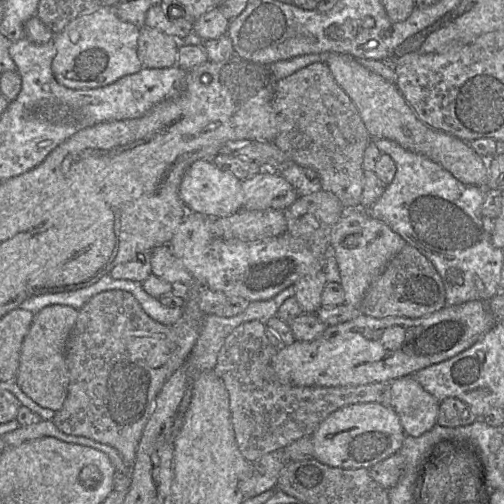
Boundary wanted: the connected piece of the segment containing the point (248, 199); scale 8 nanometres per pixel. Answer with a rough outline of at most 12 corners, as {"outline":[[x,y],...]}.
{"outline":[[278,172],[241,182],[244,210],[285,210],[299,197]]}

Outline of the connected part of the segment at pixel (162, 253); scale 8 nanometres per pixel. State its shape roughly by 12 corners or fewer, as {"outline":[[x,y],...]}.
{"outline":[[168,244],[152,249],[151,274],[189,285],[194,277]]}

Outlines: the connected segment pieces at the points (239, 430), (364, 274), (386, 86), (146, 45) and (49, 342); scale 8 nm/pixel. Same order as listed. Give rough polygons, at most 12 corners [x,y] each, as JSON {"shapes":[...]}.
{"shapes":[[[254,320],[213,368],[248,462],[310,437],[343,407],[391,407],[391,382],[279,382]],[[363,209],[332,229],[344,304],[358,307],[406,244]],[[325,55],[371,139],[388,139],[484,187],[489,161],[422,122],[393,84]],[[143,27],[137,55],[143,67],[177,65],[179,41]],[[68,305],[34,315],[16,383],[58,412],[69,388],[66,342],[78,317]]]}

